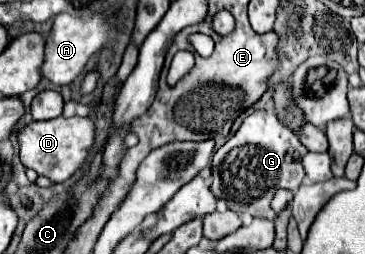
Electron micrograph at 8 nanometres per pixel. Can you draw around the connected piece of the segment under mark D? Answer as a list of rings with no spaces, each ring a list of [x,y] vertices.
[[[57,117],[49,121],[31,121],[29,125],[17,131],[17,139],[19,139],[19,157],[25,167],[37,171],[37,175],[51,179],[53,183],[63,183],[85,161],[95,139],[95,125],[89,117],[71,117],[71,119]]]

